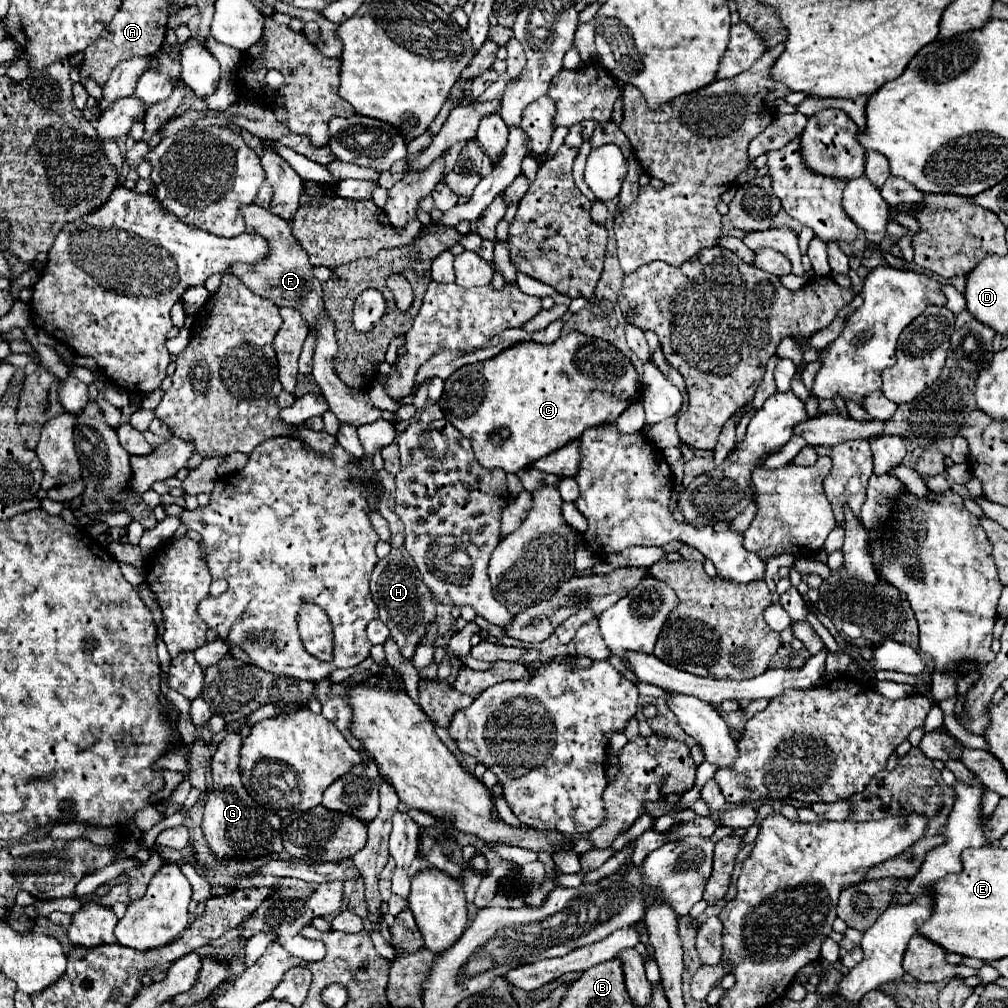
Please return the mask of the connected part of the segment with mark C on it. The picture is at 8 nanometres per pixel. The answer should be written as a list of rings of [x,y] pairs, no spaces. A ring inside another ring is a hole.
[[[569,333],[549,345],[533,341],[517,343],[493,359],[459,367],[445,381],[439,407],[445,413],[445,419],[471,441],[475,459],[485,469],[517,473],[569,441],[579,439],[585,429],[615,421],[631,405],[637,393],[637,371],[621,351],[603,339],[587,337],[583,333]]]

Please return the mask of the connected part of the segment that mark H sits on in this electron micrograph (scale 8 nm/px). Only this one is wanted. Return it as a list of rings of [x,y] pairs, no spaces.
[[[379,475],[377,477],[381,487],[381,503],[379,513],[389,523],[391,532],[391,553],[377,563],[371,575],[371,595],[379,607],[379,617],[387,627],[391,629],[393,641],[399,645],[399,651],[405,659],[411,659],[415,653],[415,647],[419,645],[419,639],[423,637],[423,631],[427,629],[427,623],[435,621],[435,601],[427,585],[423,585],[421,575],[415,571],[415,563],[411,563],[411,555],[407,555],[407,549],[403,547],[403,523],[395,512],[396,482],[394,475]]]

